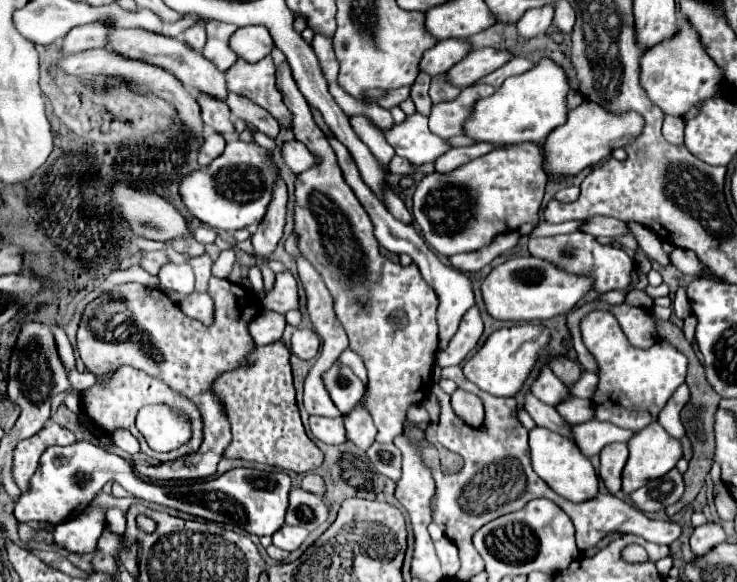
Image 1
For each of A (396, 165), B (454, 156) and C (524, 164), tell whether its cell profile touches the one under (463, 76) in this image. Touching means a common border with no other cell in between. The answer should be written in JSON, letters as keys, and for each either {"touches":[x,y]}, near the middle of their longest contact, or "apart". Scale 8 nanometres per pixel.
{"A":"apart","B":"apart","C":"apart"}

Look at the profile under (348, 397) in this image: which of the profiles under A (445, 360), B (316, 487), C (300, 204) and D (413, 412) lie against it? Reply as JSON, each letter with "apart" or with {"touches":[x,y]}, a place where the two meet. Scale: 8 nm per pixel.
{"A":"apart","B":"apart","C":{"touches":[365,390]},"D":"apart"}

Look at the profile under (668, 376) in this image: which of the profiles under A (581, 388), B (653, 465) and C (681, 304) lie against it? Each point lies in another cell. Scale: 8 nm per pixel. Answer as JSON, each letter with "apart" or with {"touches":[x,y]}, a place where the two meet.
{"A":{"touches":[597,387]},"B":{"touches":[646,425]},"C":"apart"}

